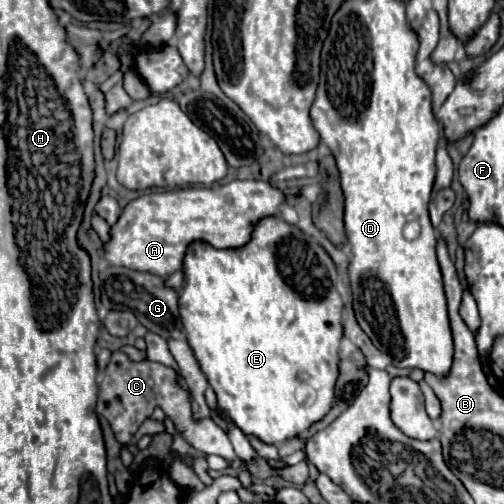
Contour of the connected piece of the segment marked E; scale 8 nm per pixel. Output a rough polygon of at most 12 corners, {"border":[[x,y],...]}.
{"border":[[264,217],[178,301],[222,411],[278,445],[334,405],[330,255]]}

